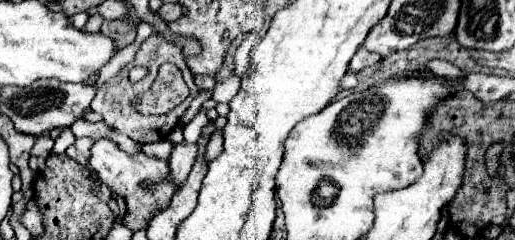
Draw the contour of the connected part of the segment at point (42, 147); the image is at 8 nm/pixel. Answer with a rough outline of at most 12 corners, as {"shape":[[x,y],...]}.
{"shape":[[47,134],[39,136],[31,150],[29,166],[35,172],[45,170],[53,140]]}

